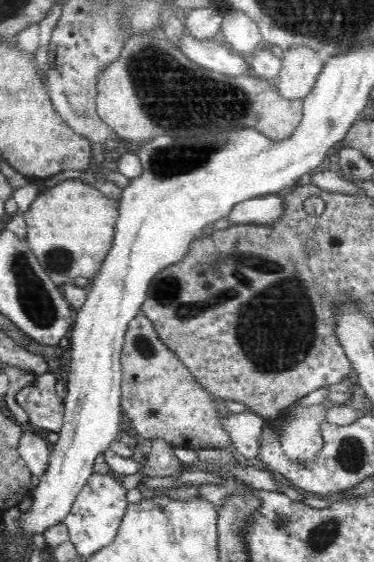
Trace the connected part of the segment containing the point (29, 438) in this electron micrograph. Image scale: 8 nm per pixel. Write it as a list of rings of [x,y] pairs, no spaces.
[[[23,431],[17,450],[32,475],[44,475],[51,456],[51,445],[48,441],[30,431]]]

